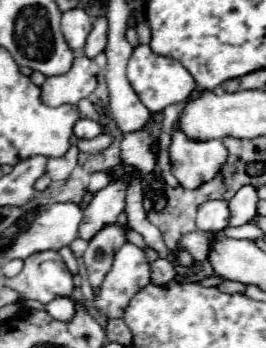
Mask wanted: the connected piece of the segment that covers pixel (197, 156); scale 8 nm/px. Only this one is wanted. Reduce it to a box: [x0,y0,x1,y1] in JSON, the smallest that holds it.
[170,131,228,189]

